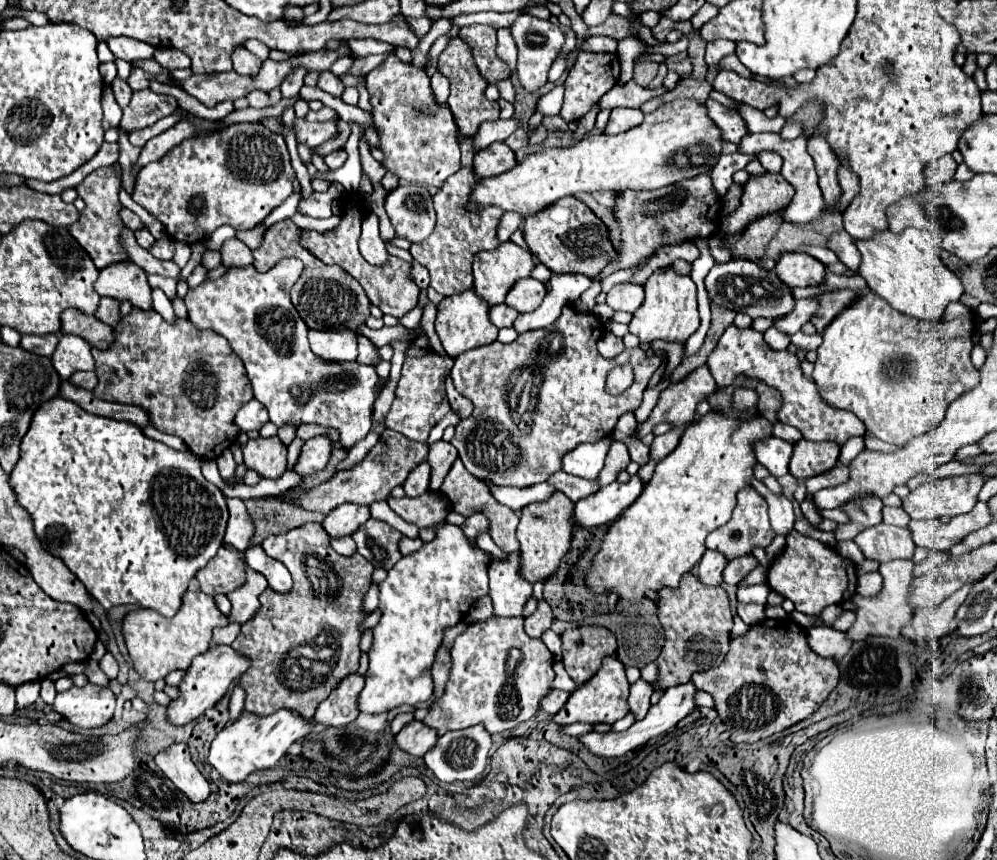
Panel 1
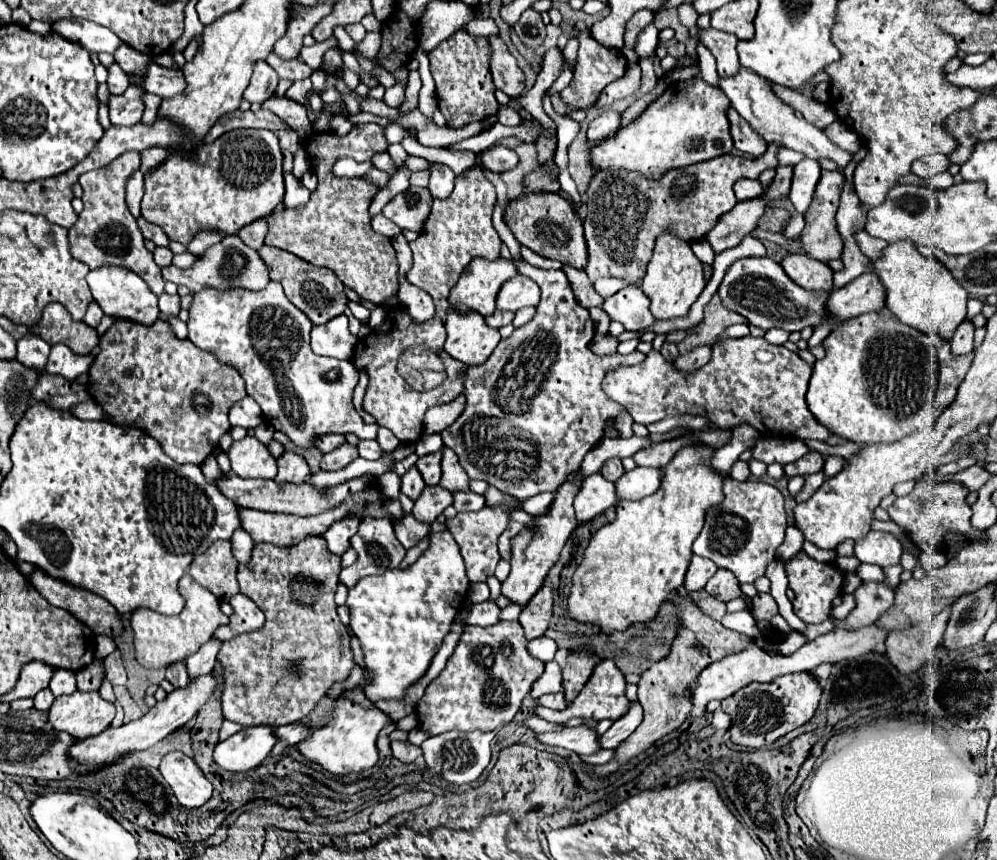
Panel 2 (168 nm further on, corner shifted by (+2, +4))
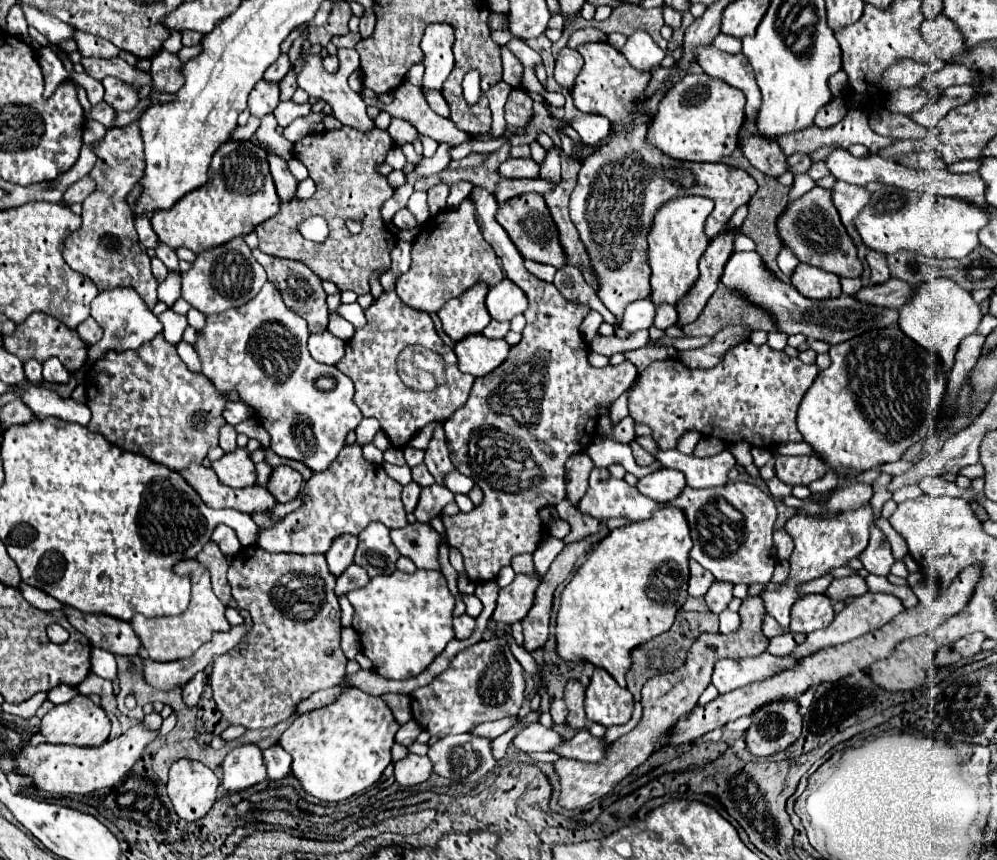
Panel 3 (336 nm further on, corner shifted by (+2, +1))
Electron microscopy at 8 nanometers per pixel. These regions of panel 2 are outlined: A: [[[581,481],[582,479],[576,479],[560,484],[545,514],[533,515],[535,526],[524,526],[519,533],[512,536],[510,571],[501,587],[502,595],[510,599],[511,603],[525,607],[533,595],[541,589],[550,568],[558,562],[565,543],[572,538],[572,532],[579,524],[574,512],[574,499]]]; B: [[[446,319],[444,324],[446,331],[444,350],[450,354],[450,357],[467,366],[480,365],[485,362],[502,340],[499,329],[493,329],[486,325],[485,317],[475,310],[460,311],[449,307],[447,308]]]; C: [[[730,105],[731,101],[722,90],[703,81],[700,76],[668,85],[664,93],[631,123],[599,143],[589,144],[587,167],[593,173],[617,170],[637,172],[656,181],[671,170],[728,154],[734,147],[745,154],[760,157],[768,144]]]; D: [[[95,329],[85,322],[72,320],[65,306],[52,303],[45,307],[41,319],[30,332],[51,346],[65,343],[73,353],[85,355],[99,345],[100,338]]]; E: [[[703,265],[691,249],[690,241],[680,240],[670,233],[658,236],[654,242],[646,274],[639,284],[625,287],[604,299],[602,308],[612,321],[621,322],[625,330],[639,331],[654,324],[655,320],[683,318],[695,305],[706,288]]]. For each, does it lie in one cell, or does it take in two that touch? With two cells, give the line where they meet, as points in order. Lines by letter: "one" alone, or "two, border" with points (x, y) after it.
A: one
B: one
C: two, border (730, 106), (725, 113), (734, 146)
D: one
E: two, border (639, 284), (640, 289), (649, 301), (649, 310), (654, 320)

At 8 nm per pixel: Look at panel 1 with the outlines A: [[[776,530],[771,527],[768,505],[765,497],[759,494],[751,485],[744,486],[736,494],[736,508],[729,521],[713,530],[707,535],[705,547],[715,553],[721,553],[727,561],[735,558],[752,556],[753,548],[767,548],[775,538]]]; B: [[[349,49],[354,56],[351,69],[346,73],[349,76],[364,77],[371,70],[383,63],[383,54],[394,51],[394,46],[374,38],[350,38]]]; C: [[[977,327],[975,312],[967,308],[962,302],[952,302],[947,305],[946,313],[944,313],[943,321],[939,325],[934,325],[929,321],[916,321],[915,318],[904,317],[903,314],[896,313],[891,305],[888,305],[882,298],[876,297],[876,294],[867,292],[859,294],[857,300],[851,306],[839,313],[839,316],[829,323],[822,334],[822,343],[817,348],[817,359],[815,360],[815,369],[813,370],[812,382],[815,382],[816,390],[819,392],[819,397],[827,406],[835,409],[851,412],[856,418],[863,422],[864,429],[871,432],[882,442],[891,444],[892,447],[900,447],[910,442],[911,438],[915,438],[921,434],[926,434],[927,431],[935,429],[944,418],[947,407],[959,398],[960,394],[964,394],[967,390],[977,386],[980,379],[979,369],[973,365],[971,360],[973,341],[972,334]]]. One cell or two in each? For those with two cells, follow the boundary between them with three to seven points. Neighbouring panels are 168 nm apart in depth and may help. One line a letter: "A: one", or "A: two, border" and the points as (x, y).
A: one
B: two, border (382, 54), (370, 53), (354, 58)
C: one

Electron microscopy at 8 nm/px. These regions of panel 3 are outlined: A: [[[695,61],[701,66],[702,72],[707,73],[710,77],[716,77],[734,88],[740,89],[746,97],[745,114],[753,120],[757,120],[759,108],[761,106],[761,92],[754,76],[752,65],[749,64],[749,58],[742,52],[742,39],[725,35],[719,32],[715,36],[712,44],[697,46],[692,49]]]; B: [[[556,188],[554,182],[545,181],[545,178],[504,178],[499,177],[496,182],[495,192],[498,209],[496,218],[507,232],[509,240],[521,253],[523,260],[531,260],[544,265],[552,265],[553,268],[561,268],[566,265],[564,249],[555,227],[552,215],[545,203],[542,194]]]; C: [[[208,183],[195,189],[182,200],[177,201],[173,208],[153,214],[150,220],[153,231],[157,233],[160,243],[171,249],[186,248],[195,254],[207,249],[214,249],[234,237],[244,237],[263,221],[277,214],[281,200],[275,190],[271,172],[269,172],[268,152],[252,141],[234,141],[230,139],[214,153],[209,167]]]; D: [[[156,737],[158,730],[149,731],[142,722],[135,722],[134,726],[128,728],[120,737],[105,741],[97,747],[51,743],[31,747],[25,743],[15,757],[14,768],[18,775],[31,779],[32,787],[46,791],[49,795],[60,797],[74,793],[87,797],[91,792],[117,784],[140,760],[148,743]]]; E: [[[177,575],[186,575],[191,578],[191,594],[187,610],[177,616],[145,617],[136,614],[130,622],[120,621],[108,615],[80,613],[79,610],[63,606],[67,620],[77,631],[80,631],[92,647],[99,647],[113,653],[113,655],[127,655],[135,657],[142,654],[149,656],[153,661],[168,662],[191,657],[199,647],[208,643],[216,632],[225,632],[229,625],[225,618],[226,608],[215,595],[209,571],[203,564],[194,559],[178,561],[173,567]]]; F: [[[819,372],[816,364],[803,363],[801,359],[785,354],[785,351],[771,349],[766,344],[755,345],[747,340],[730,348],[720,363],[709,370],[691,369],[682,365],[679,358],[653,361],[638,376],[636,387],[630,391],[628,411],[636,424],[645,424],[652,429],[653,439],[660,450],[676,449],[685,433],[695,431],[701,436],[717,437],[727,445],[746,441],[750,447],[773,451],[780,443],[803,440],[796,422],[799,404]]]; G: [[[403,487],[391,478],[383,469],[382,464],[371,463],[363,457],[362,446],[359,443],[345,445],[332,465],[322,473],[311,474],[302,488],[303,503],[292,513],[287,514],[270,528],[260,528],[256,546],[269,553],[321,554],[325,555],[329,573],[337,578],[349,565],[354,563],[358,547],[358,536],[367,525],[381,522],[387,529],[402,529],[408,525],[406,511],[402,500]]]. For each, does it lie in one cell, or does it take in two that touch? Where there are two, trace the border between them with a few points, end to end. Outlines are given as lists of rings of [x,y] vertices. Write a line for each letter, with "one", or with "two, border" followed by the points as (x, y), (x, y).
A: two, border (711, 44), (727, 52), (741, 52)
B: two, border (541, 194), (532, 191), (527, 192), (513, 196), (498, 204)
C: one
D: one
E: two, border (130, 622), (129, 624), (140, 641), (142, 650)
F: one
G: two, border (357, 536), (342, 534), (330, 545), (325, 555)

